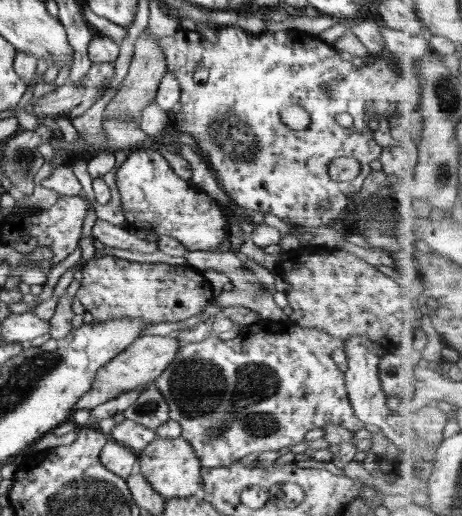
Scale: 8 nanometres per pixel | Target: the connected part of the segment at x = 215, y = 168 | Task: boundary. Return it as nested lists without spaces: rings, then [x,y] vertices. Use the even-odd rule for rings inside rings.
[[[227,25],[218,30],[215,44],[198,32],[178,29],[171,36],[160,37],[158,46],[166,56],[168,71],[173,72],[181,88],[178,109],[170,114],[172,126],[196,139],[200,147],[198,152],[208,158],[208,166],[228,194],[231,205],[240,211],[249,209],[274,214],[289,225],[317,227],[345,218],[346,208],[350,205],[346,192],[361,190],[364,178],[377,165],[382,151],[373,132],[366,128],[364,118],[369,115],[392,117],[414,113],[421,111],[424,101],[425,80],[418,65],[398,66],[391,56],[386,55],[375,59],[372,64],[356,67],[353,62],[342,60],[337,50],[320,38],[287,25],[271,27],[258,36]],[[204,67],[208,70],[208,80],[198,84],[192,79],[194,71]],[[321,84],[327,84],[331,91],[322,91]],[[292,104],[299,104],[310,115],[308,130],[296,132],[282,124],[280,111]],[[340,113],[352,115],[352,128],[342,128],[336,123],[335,116]],[[340,156],[353,156],[361,164],[361,171],[353,180],[334,181],[328,175],[328,164]],[[324,200],[329,202],[329,207],[319,209],[318,205]]]

